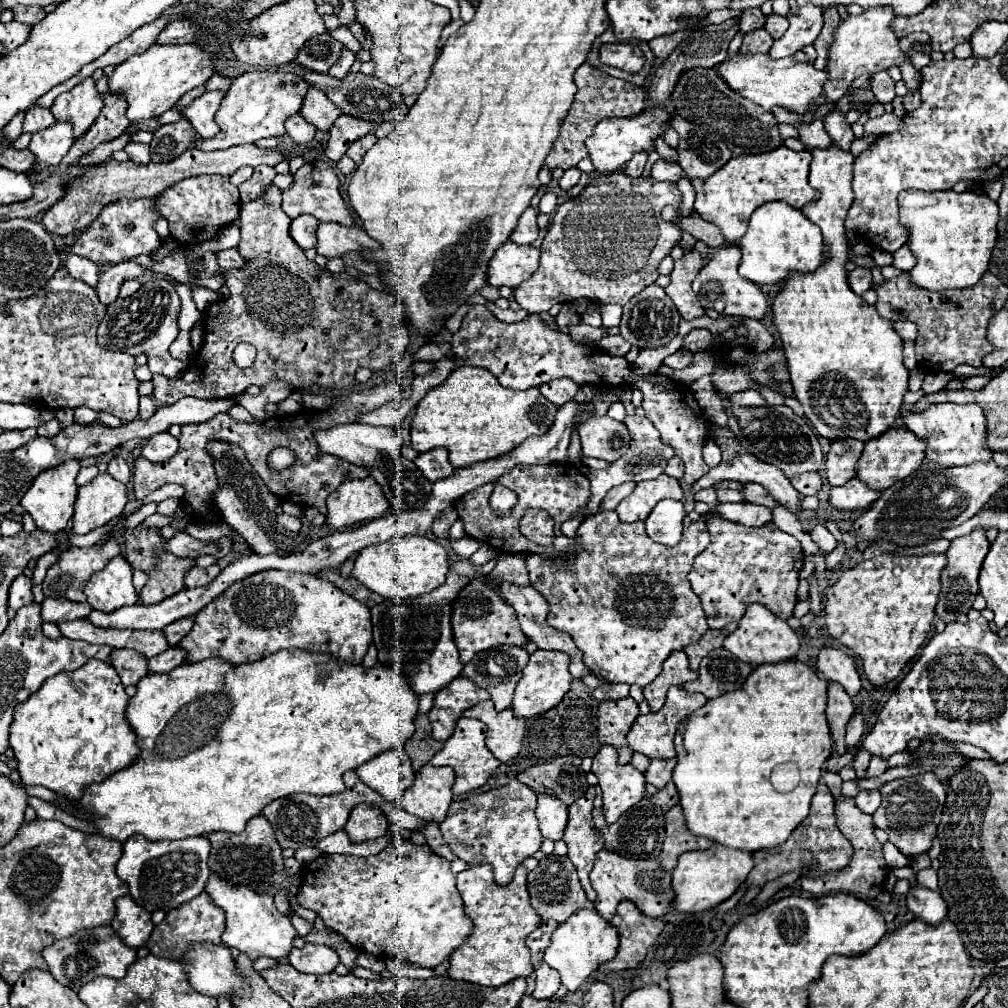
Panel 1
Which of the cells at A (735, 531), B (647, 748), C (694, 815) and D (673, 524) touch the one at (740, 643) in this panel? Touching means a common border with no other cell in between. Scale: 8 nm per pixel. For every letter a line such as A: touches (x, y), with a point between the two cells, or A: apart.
A: touches (766, 607)
B: apart
C: touches (774, 662)
D: apart

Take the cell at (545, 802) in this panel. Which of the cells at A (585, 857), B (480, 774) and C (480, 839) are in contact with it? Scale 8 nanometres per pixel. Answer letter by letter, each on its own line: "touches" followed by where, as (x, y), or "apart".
A: touches (566, 822)
B: apart
C: touches (537, 819)

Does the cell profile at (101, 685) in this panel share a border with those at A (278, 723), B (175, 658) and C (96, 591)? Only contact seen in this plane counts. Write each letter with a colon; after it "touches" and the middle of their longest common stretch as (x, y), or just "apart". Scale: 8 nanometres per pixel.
A: touches (119, 769)
B: apart
C: apart

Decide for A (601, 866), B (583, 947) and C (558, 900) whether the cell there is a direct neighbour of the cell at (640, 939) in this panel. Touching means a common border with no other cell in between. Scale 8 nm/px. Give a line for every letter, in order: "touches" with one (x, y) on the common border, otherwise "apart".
A: touches (636, 907)
B: touches (617, 947)
C: apart

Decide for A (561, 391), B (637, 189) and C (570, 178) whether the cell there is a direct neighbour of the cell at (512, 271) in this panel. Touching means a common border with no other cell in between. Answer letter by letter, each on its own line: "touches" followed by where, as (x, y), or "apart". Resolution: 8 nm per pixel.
A: apart
B: touches (533, 273)
C: apart

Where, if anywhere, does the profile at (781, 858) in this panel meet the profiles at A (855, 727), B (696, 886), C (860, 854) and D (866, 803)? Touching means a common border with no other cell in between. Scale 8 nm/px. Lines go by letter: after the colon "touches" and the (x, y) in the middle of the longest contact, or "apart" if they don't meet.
A: apart
B: touches (751, 869)
C: touches (838, 831)
D: apart

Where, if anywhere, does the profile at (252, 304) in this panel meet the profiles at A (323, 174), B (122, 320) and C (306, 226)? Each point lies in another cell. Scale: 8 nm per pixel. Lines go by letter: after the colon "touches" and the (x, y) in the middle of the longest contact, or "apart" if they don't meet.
A: touches (282, 208)
B: touches (170, 377)
C: touches (294, 239)

